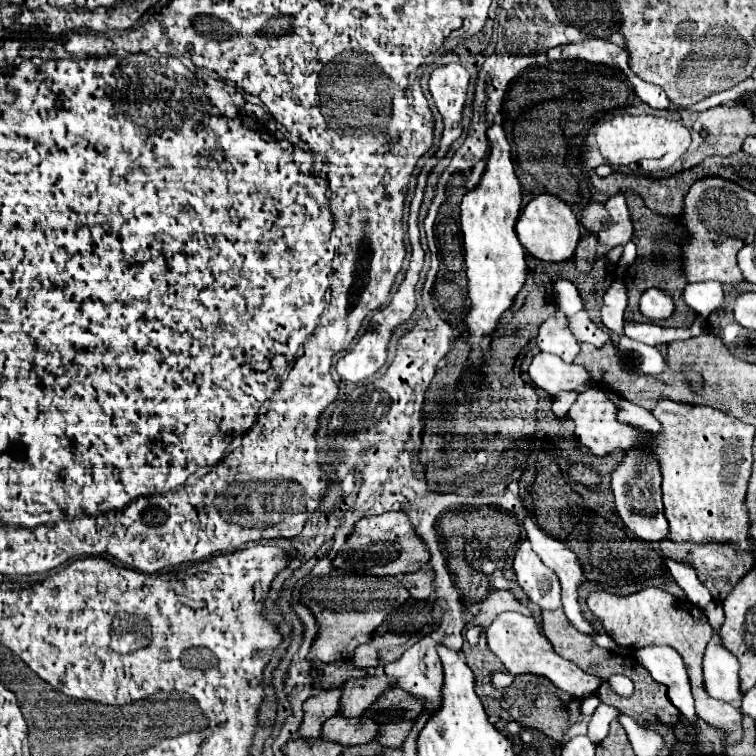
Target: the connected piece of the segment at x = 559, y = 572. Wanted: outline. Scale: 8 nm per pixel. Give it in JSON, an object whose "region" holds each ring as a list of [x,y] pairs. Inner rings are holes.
{"region":[[[526,512],[524,516],[524,528],[526,528],[526,536],[532,544],[532,550],[540,556],[540,560],[552,568],[562,584],[562,604],[564,604],[564,612],[568,616],[568,620],[576,626],[576,630],[584,632],[584,634],[594,634],[592,626],[582,618],[580,606],[578,606],[578,586],[584,580],[582,568],[576,560],[576,554],[572,550],[568,550],[560,540],[544,534],[534,520],[530,518],[530,514]]]}

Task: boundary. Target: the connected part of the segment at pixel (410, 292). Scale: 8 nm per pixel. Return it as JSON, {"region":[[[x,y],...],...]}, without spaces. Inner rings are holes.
{"region":[[[430,162],[424,166],[422,174],[418,176],[418,186],[416,186],[416,194],[414,194],[414,200],[410,204],[410,220],[408,220],[408,238],[410,238],[410,244],[412,244],[412,256],[410,256],[410,266],[404,274],[404,280],[402,284],[398,286],[398,290],[394,292],[392,300],[388,306],[376,310],[376,314],[372,314],[370,318],[370,330],[364,332],[364,336],[360,336],[360,340],[356,342],[354,350],[348,352],[344,358],[338,360],[336,364],[336,372],[340,374],[342,380],[348,380],[348,382],[364,382],[366,378],[370,378],[372,374],[376,374],[382,364],[386,362],[386,350],[388,350],[388,340],[390,340],[390,332],[402,324],[404,320],[410,318],[410,314],[414,312],[416,308],[416,298],[414,298],[414,290],[416,290],[416,282],[418,282],[418,274],[422,270],[422,262],[424,262],[424,250],[420,246],[420,232],[418,232],[418,208],[420,208],[420,202],[422,202],[422,192],[424,192],[424,184],[426,184],[426,174],[430,172]]]}

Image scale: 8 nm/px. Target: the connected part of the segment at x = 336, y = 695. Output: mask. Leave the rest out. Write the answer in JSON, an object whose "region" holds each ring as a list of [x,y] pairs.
{"region":[[[322,690],[316,696],[310,696],[304,704],[304,718],[298,728],[300,738],[318,738],[320,736],[320,726],[324,720],[336,714],[336,706],[340,700],[340,690]]]}

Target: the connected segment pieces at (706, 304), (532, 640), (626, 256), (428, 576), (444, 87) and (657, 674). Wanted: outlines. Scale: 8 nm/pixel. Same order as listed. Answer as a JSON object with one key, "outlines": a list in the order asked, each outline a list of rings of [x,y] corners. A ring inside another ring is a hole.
{"outlines":[[[[708,280],[708,282],[700,282],[700,284],[688,284],[682,298],[692,310],[696,310],[698,314],[702,314],[706,318],[710,312],[720,308],[724,292],[722,292],[720,282]]],[[[502,612],[492,622],[492,626],[486,630],[486,638],[488,638],[490,650],[500,658],[500,662],[504,664],[504,668],[512,676],[518,676],[518,674],[538,674],[538,676],[546,676],[558,688],[562,688],[564,692],[568,692],[568,694],[572,694],[576,698],[590,696],[592,692],[596,692],[598,684],[602,682],[596,676],[584,674],[576,664],[560,658],[554,652],[554,648],[548,642],[548,638],[540,634],[538,624],[534,622],[532,616],[524,616],[520,612]]],[[[630,240],[630,242],[624,246],[624,254],[622,254],[622,258],[620,258],[618,266],[628,268],[628,266],[632,266],[632,264],[634,264],[634,260],[636,260],[636,244]]],[[[422,568],[418,572],[404,574],[402,576],[402,584],[408,588],[410,598],[426,600],[432,594],[432,590],[434,590],[432,588],[432,578],[434,578],[434,572],[428,570],[428,568]]],[[[446,64],[436,70],[432,70],[428,86],[432,100],[442,114],[444,120],[444,132],[440,140],[440,148],[436,152],[436,158],[442,158],[450,144],[462,134],[462,108],[466,100],[466,90],[468,90],[468,72],[460,64]]],[[[644,646],[634,650],[634,658],[650,672],[656,682],[668,686],[670,702],[688,720],[694,720],[694,700],[690,694],[690,682],[680,654],[676,654],[676,650],[668,646]]]]}

